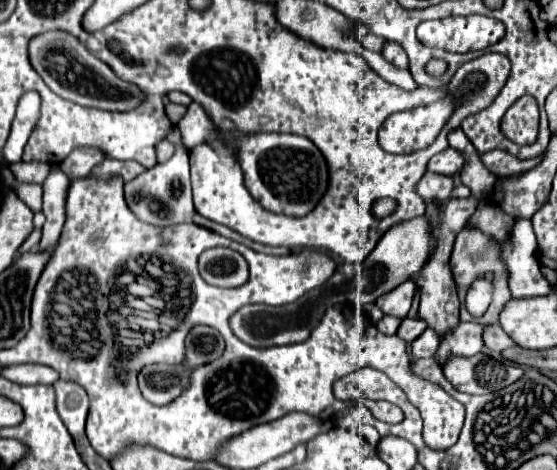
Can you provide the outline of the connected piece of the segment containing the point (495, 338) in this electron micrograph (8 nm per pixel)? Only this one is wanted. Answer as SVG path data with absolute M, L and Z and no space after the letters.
M491 324L491 326L485 330L485 346L487 346L489 350L501 352L501 350L507 350L507 348L515 346L515 342L505 334L505 330L503 330L499 324Z

